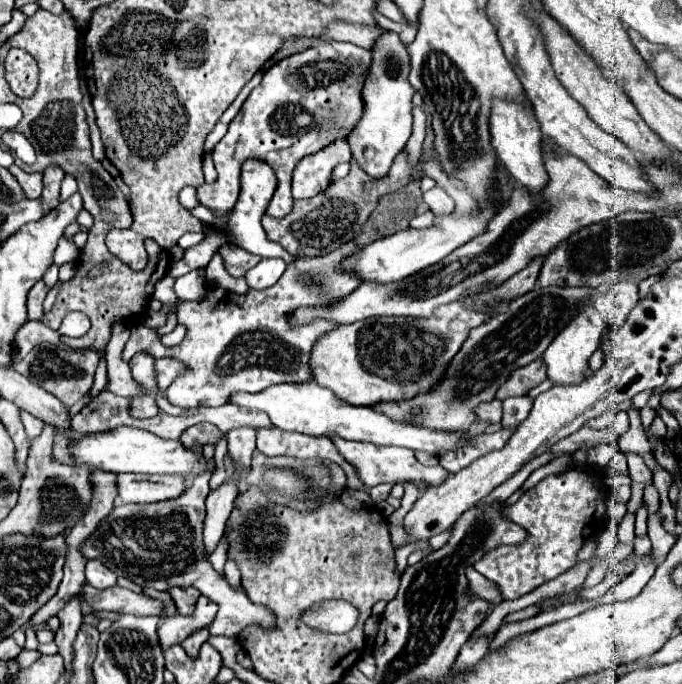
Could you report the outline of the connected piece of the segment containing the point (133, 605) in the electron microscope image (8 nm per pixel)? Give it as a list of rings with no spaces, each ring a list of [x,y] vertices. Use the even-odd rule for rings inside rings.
[[[84,585],[84,599],[94,611],[116,611],[116,613],[132,613],[132,615],[164,615],[164,603],[158,599],[152,599],[144,593],[134,593],[124,587],[116,589],[92,589],[90,585]]]

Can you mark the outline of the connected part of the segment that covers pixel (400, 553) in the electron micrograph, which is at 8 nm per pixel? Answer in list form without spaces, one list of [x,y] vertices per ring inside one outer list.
[[[428,540],[419,541],[409,545],[403,545],[395,550],[395,560],[398,573],[402,574],[407,567],[407,559],[411,553],[417,550],[428,550]]]

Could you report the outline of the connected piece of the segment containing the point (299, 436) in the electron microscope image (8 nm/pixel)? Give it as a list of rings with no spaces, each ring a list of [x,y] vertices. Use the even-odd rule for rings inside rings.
[[[264,427],[258,431],[258,441],[256,447],[264,453],[264,455],[290,455],[290,457],[322,457],[322,459],[330,459],[334,463],[338,463],[348,477],[348,485],[350,489],[358,491],[362,489],[362,481],[358,481],[356,471],[352,469],[352,465],[346,465],[346,461],[336,453],[336,447],[332,445],[332,441],[328,437],[312,437],[312,435],[304,435],[304,433],[288,433],[282,431],[278,427]]]

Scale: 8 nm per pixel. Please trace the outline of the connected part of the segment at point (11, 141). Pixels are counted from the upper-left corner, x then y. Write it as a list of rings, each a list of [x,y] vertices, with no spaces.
[[[6,131],[6,133],[2,135],[2,141],[4,141],[4,145],[6,145],[16,157],[20,157],[24,163],[34,163],[34,161],[36,161],[34,149],[30,147],[30,141],[28,141],[24,135],[20,135],[20,133],[16,133],[16,131]]]

